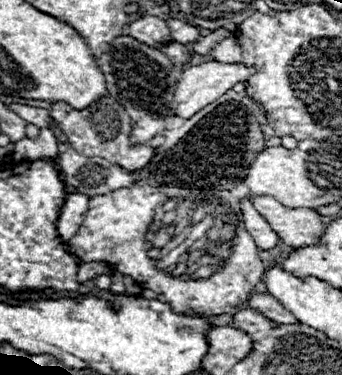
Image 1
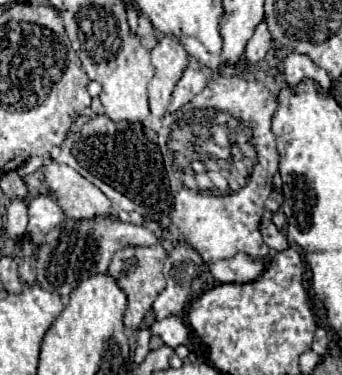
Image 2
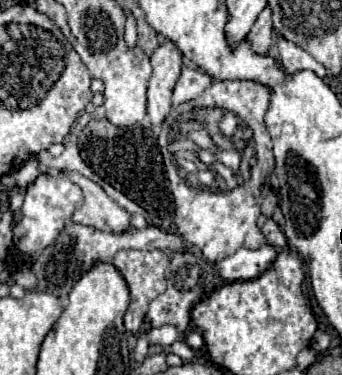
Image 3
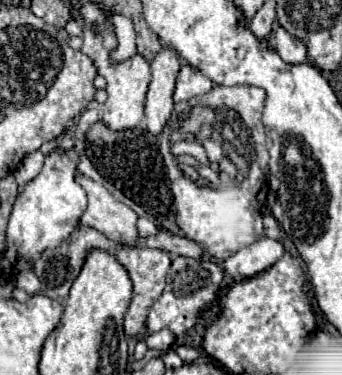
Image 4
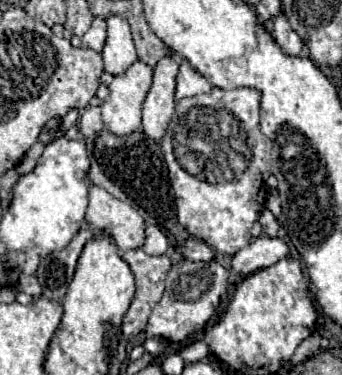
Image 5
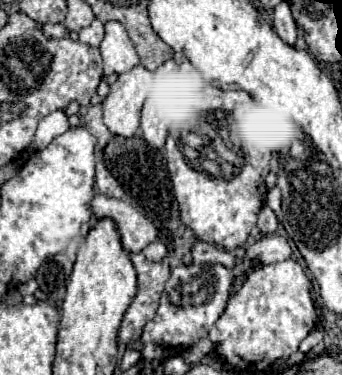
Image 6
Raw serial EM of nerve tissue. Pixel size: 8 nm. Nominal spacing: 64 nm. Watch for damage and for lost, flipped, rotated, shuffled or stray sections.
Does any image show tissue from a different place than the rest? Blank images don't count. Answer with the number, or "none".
none

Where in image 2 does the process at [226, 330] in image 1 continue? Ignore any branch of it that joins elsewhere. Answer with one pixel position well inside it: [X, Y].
[298, 67]

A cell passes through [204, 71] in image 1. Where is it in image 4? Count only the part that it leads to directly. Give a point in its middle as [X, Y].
[114, 219]

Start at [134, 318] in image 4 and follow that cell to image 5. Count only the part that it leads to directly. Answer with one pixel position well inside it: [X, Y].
[151, 272]

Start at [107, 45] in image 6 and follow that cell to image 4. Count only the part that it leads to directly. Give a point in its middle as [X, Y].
[124, 27]

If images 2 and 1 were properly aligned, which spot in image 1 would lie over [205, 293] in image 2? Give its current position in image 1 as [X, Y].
[60, 189]

